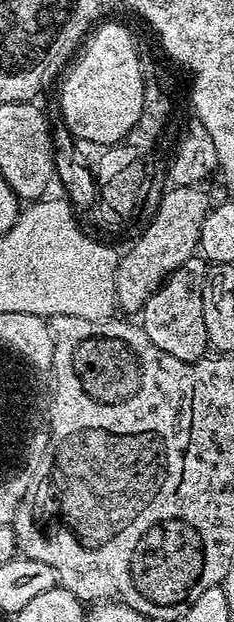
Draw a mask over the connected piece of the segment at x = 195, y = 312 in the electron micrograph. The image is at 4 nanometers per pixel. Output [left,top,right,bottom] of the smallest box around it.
[141,257,209,363]

